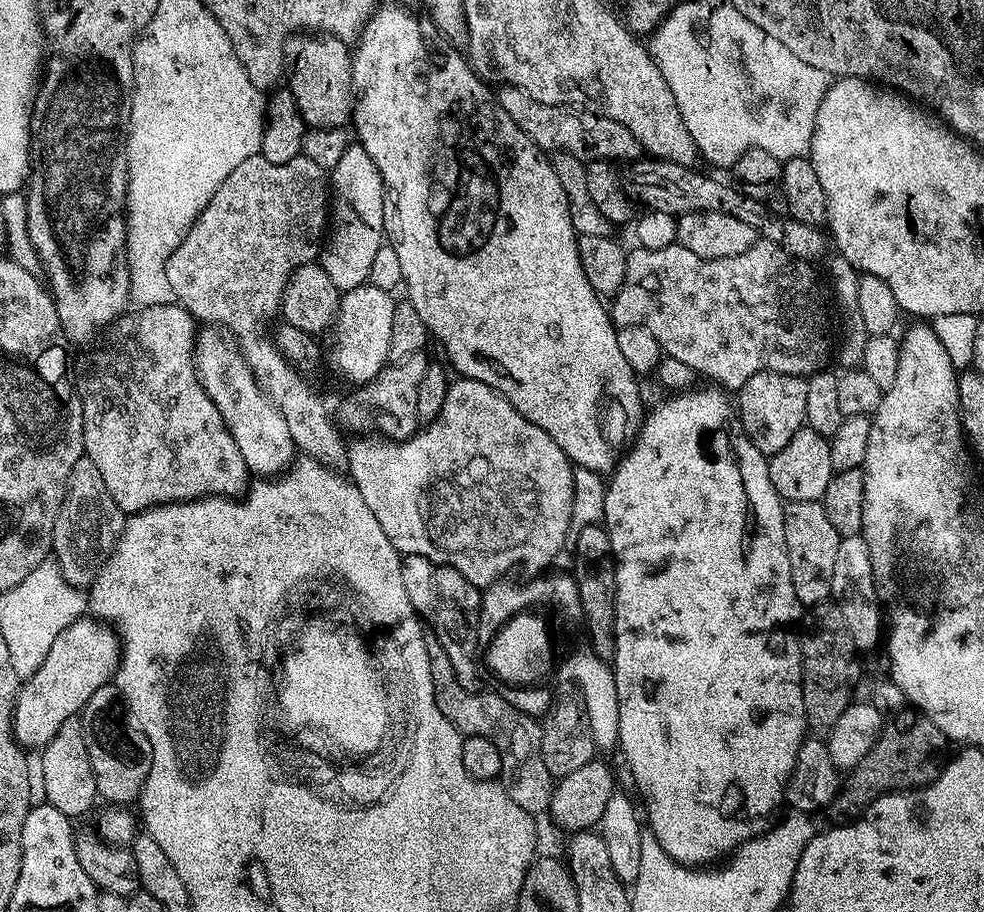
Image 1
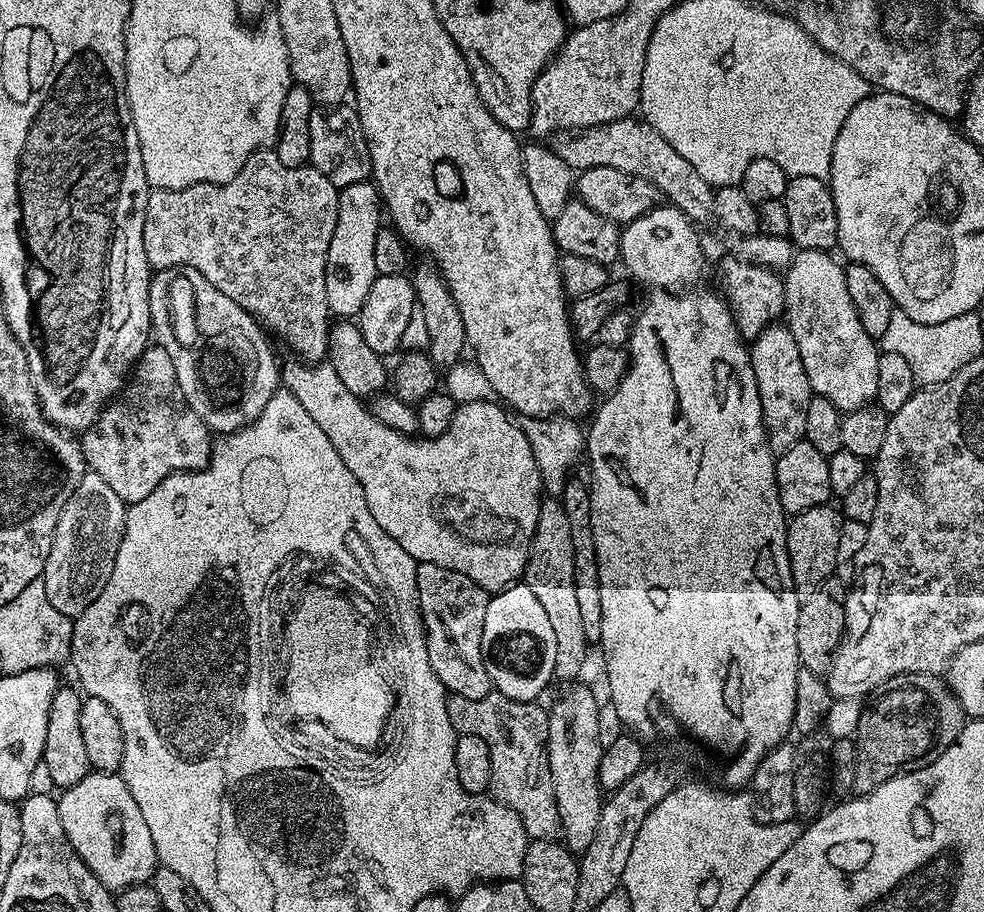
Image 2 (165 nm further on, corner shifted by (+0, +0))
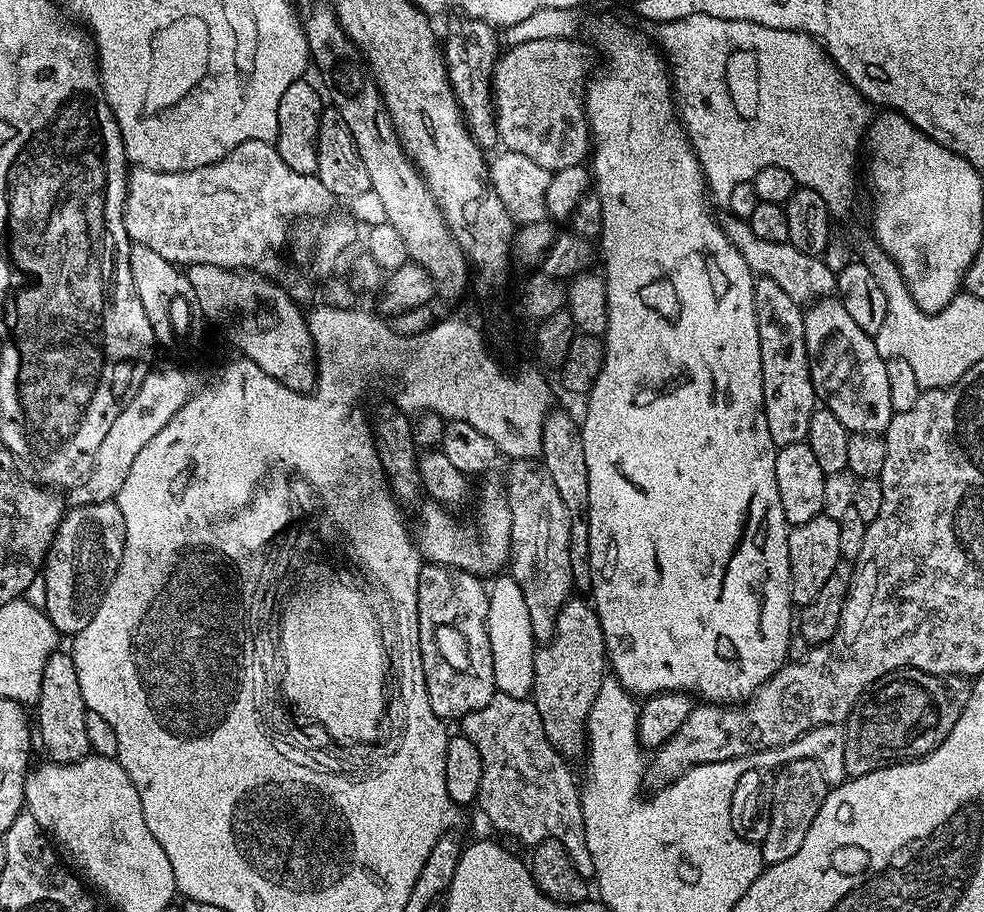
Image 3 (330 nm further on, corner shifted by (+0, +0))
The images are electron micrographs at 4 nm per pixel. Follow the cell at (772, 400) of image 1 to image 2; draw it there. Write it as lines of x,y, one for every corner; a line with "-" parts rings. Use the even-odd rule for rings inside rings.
777,322
761,336
755,337
750,344
750,355
754,378
758,382
768,445
772,453
779,454
804,439
806,406
810,406
814,393
802,366
802,354
798,354
798,342
783,323

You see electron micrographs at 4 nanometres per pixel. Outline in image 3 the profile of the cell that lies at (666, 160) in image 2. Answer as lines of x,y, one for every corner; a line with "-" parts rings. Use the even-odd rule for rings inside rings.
724,214
724,217
721,215
718,223
726,238
734,246
734,250
742,254
749,270
757,277
778,282
778,286
782,286
782,290
786,290
789,298
799,306
807,306
821,298
831,297
835,293
836,273
821,257
806,254
789,243
765,242
763,238
754,235
754,230
750,230
747,220
740,220
731,214

